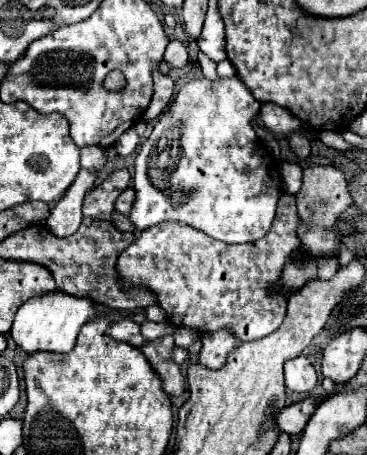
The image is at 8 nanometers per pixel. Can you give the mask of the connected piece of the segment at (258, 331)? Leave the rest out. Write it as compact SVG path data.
M282 194L278 200L276 216L268 234L252 244L226 244L206 236L200 230L194 230L188 224L180 222L162 222L158 226L146 228L140 232L136 242L124 250L118 258L118 274L126 284L146 286L156 292L160 308L168 314L170 324L190 326L202 334L214 332L220 328L232 328L240 340L260 340L262 336L272 334L280 328L286 314L286 298L270 296L268 284L274 284L280 278L282 266L286 262L286 254L298 248L296 230L300 226L300 218L296 212L296 198L292 194Z

